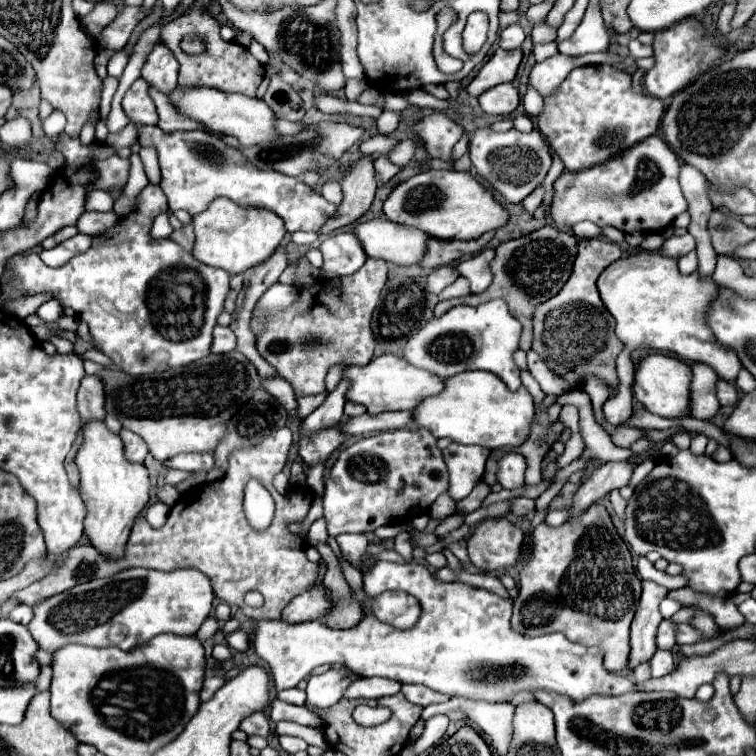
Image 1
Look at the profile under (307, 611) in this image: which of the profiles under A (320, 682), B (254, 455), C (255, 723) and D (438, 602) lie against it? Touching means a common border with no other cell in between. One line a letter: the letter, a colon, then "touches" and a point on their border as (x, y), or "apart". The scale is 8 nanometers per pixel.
A: apart
B: touches (296, 596)
C: apart
D: touches (301, 621)

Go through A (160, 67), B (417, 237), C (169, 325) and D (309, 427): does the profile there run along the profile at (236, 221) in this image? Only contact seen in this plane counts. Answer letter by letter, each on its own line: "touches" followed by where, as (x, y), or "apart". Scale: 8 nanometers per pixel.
A: apart
B: apart
C: touches (210, 264)
D: apart

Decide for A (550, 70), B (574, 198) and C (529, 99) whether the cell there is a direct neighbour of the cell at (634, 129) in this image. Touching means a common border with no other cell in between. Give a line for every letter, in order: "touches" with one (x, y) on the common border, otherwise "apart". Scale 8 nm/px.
A: touches (577, 67)
B: touches (611, 157)
C: touches (541, 109)

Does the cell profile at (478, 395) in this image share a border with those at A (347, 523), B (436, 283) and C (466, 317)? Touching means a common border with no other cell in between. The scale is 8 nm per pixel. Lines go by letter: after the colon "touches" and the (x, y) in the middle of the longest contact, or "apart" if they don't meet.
A: touches (429, 430)
B: apart
C: touches (488, 371)

